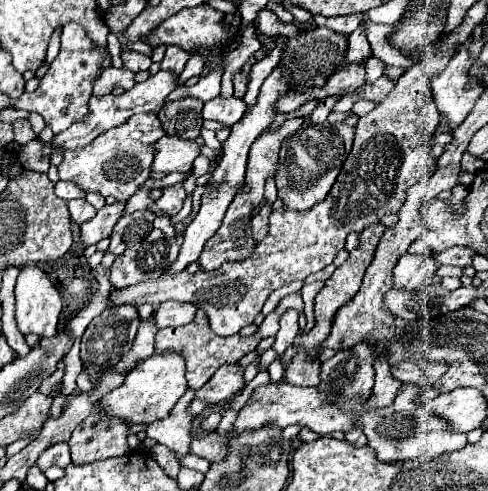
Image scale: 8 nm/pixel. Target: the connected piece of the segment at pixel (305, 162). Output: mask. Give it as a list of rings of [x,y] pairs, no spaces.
[[[306,121],[300,131],[288,135],[282,141],[280,163],[276,169],[278,197],[284,201],[284,207],[294,211],[308,211],[316,203],[324,201],[344,165],[344,159],[352,149],[352,139],[354,129],[348,125],[316,125],[312,121]]]

